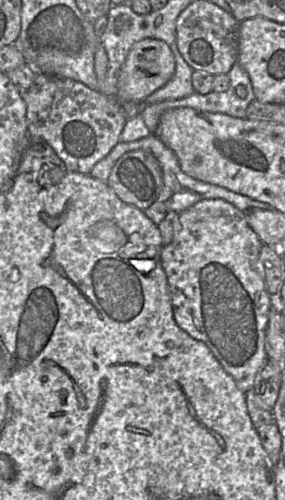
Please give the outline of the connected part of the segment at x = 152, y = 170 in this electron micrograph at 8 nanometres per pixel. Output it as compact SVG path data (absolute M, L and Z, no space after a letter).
M129 151L115 162L106 182L123 202L143 211L162 190L162 169L151 152Z

